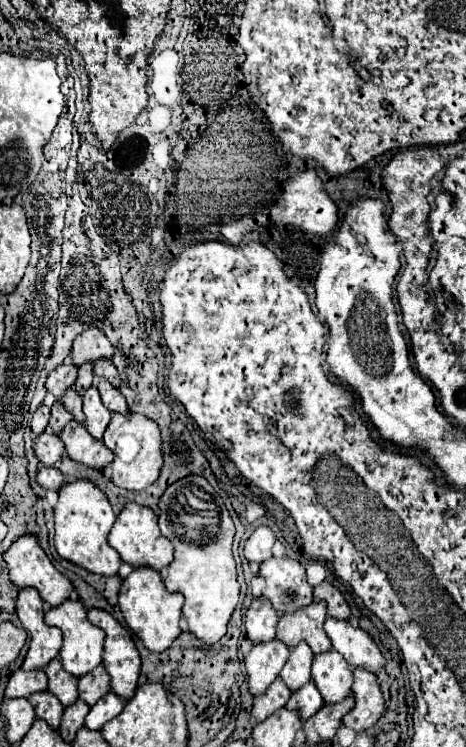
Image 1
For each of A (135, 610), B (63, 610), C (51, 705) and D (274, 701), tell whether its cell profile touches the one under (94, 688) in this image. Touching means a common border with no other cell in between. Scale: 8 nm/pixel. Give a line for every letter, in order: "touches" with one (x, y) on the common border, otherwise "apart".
A: apart
B: touches (91, 669)
C: apart
D: apart

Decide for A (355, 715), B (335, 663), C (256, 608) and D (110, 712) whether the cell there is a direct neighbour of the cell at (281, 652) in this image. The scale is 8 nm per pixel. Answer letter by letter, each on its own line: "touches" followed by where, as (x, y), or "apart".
A: apart
B: apart
C: touches (263, 641)
D: apart

